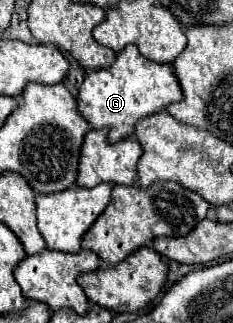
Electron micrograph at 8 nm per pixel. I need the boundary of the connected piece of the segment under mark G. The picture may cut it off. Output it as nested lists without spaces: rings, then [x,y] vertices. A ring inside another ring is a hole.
[[[129,44],[115,54],[115,62],[109,68],[89,72],[79,86],[77,112],[91,124],[93,130],[109,128],[107,140],[117,142],[133,134],[133,126],[139,118],[165,110],[169,102],[181,100],[181,88],[173,78],[169,64],[149,62],[141,58],[137,46]]]

